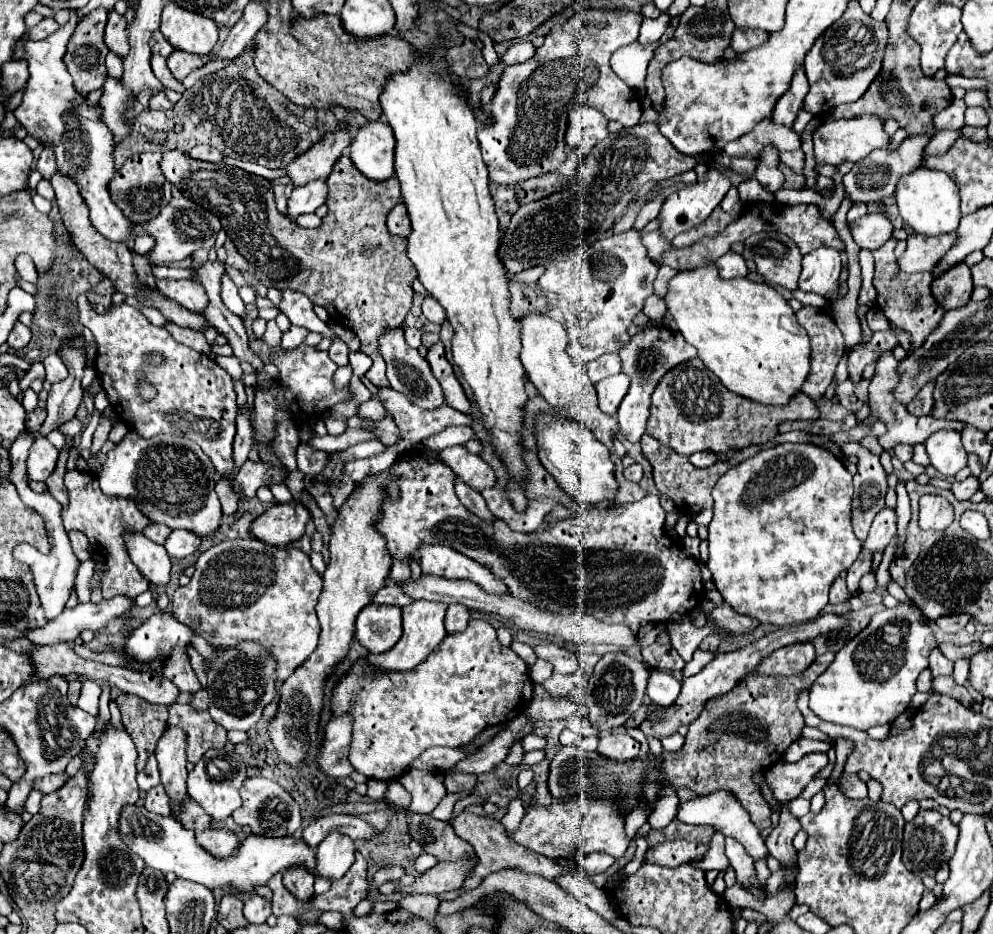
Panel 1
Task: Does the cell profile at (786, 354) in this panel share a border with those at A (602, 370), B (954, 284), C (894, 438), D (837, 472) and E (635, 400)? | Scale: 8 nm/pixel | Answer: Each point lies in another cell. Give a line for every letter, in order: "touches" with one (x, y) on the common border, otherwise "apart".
A: apart
B: apart
C: apart
D: apart
E: touches (687, 342)

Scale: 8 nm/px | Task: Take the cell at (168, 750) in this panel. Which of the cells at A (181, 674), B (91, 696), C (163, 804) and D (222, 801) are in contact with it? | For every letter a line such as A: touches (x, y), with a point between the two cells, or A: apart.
A: apart
B: apart
C: touches (167, 795)
D: touches (186, 785)

